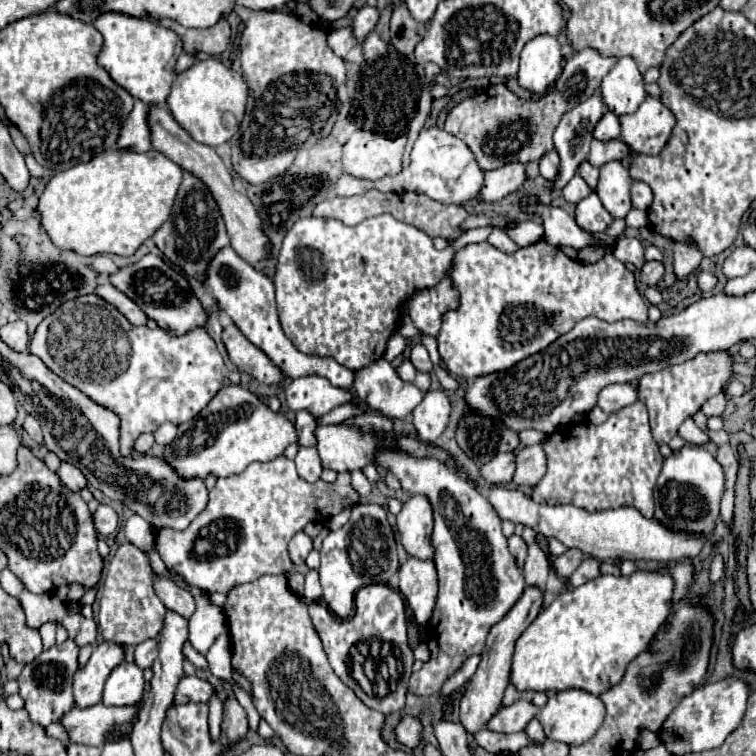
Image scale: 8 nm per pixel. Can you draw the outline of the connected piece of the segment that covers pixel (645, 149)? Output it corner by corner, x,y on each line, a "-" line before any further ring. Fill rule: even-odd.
648,97
636,113
620,117
620,139
636,153
658,155
668,143
676,125
674,113
660,101
660,97

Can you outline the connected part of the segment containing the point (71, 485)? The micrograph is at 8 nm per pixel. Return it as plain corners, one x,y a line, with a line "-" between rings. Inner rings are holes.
62,463
58,469
58,477
62,479
62,483
70,489
70,491
80,491
86,487
86,477
82,475
82,471
70,463

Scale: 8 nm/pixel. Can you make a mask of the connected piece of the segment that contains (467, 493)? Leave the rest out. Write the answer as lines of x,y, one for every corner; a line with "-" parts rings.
380,451
374,463
388,467
412,495
424,493
434,507
432,545
440,591
434,613
428,621
430,659
420,671
412,673
408,681
410,693
434,695
440,693
442,685
470,655
482,653
490,627
520,599
526,581
522,569
508,551
508,541
502,535
502,519
472,483
436,459
412,459
398,451

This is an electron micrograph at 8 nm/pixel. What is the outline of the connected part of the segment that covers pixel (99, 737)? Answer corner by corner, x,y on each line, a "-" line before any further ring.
104,703
92,707
74,707
64,715
62,725
70,733
72,743
102,747
114,729
132,723
142,709
142,703
128,707
106,707

